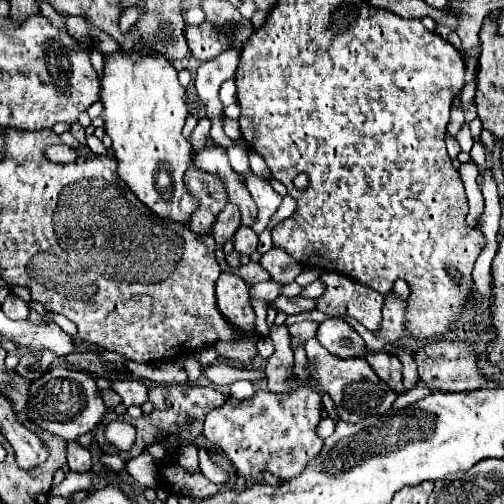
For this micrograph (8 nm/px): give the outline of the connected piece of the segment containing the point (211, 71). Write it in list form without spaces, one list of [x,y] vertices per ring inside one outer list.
[[[230,49],[224,51],[222,55],[218,55],[216,59],[210,61],[202,61],[196,73],[196,93],[200,97],[200,101],[206,107],[206,117],[212,121],[212,129],[210,129],[210,139],[224,147],[226,141],[226,133],[221,126],[221,115],[223,106],[218,97],[218,89],[222,85],[222,81],[234,77],[234,71],[240,63],[240,51],[238,49]]]

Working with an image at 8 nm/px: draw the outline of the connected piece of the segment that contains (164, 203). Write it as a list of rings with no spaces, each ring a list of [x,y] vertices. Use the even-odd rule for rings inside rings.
[[[116,51],[108,55],[108,61],[104,65],[100,99],[104,105],[104,113],[102,113],[106,121],[104,129],[106,135],[110,135],[112,139],[112,151],[118,161],[118,169],[116,169],[118,177],[160,219],[188,225],[192,213],[198,209],[198,199],[194,199],[184,187],[184,173],[192,161],[192,145],[182,135],[182,127],[188,115],[188,105],[186,105],[186,89],[178,83],[178,71],[172,67],[172,63],[166,57],[158,53]]]

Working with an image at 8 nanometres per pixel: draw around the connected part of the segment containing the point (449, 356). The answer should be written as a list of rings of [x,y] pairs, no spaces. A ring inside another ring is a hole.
[[[450,341],[430,343],[422,351],[414,353],[414,363],[418,367],[420,381],[432,391],[446,391],[446,393],[458,391],[460,393],[460,391],[472,391],[472,389],[488,387],[486,377],[482,377],[476,369],[478,357],[476,357],[474,345],[470,345],[470,343],[450,343]]]

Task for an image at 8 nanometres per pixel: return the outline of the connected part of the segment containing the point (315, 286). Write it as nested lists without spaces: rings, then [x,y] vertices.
[[[314,281],[310,285],[306,285],[302,291],[300,291],[300,297],[308,297],[308,299],[318,299],[318,295],[324,293],[324,285],[320,281]]]

